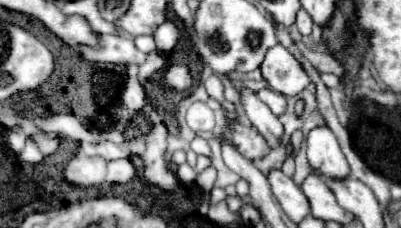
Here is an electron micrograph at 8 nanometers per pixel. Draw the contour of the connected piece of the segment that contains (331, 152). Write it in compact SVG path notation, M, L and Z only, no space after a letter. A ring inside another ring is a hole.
M328 126L312 128L306 136L306 154L312 168L320 170L328 178L342 180L350 174L348 162L342 154L338 138Z

